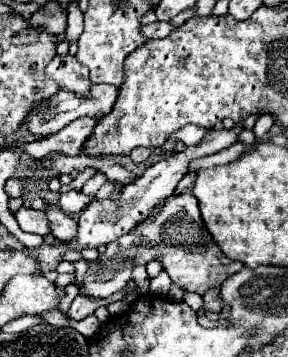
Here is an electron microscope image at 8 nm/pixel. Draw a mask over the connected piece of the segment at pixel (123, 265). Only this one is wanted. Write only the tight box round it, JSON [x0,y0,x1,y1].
[81,192,243,298]

